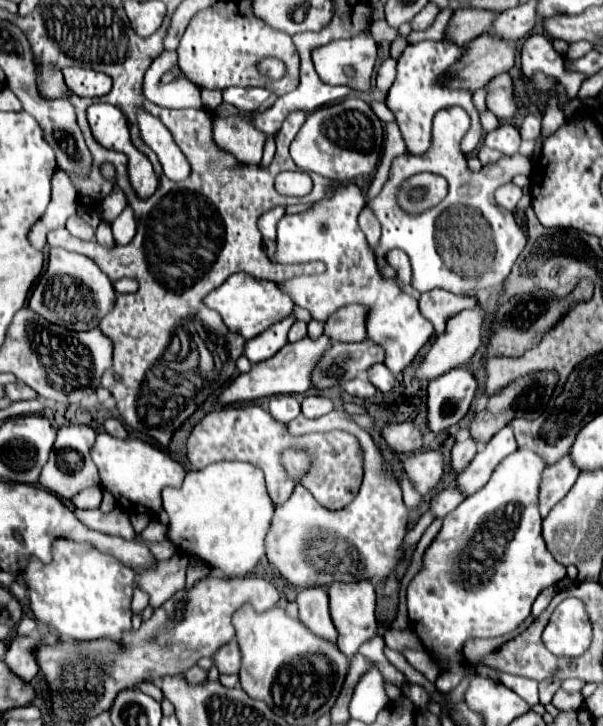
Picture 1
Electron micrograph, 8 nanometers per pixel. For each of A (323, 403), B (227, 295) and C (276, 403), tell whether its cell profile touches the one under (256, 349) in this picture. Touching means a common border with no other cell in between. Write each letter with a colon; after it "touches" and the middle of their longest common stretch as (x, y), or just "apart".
A: apart
B: touches (265, 329)
C: apart

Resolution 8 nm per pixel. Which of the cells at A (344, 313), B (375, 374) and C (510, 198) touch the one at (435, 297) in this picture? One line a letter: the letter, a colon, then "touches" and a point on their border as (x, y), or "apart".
A: apart
B: apart
C: apart

